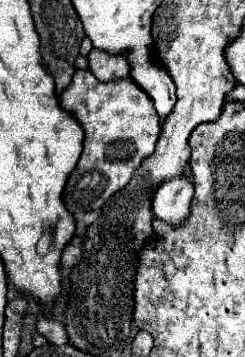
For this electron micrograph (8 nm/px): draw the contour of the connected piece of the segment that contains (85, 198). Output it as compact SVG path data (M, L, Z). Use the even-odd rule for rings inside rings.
M89 69L75 71L71 85L59 97L61 109L69 111L83 127L83 153L77 167L69 175L63 191L63 203L69 213L95 211L119 189L123 189L141 161L155 151L155 143L161 133L159 115L153 101L143 93L131 77L121 81L101 83Z

